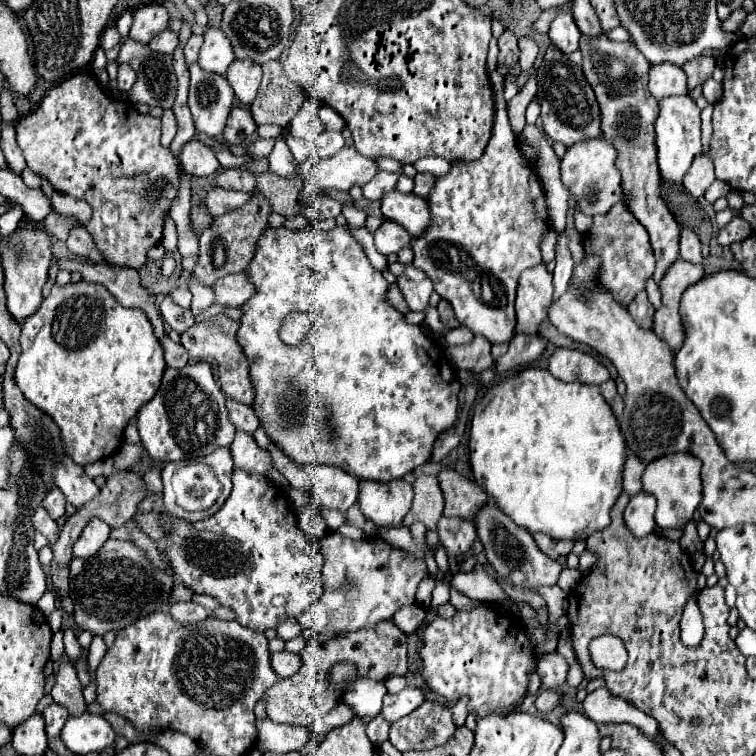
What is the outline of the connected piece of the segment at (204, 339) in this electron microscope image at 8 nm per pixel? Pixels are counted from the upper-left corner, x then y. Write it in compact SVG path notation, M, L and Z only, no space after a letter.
M218 313L210 317L210 321L202 321L194 325L192 329L182 333L182 345L190 353L190 359L214 359L218 363L218 377L220 377L220 387L222 391L246 405L252 405L254 401L254 385L250 381L250 369L248 369L248 359L244 357L244 351L240 349L240 343L236 341L236 331L238 331L238 321L226 317L226 313Z

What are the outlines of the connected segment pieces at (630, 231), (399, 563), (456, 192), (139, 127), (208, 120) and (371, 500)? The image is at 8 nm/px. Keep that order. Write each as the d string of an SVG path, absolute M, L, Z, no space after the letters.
M620 201L620 205L614 205L608 213L594 217L590 231L584 235L584 249L600 257L596 283L602 289L610 291L614 299L624 307L628 307L636 293L646 287L646 281L654 273L656 261L648 241L648 231L644 229L644 225L640 225L640 221L636 221L636 217L632 217L632 211L624 201Z
M336 531L328 533L320 545L326 557L324 595L300 613L298 621L302 627L312 627L318 635L344 635L392 619L402 605L416 601L416 589L426 573L426 565L402 549L392 547L380 537L354 541Z
M490 73L490 81L494 87L494 131L492 137L476 161L454 161L450 163L450 171L444 177L434 181L430 191L430 225L424 235L414 237L410 241L414 251L414 261L418 269L422 269L434 283L434 291L448 299L454 307L456 319L474 331L474 335L486 337L490 343L508 343L514 337L516 325L516 279L524 269L530 269L542 263L540 243L546 233L552 231L546 193L536 173L536 165L528 161L518 147L518 137L512 131L508 119L508 107L504 99L504 75Z
M78 73L66 81L62 81L60 85L52 87L46 97L42 99L42 103L38 105L38 109L26 117L20 117L18 125L16 125L16 141L18 141L18 147L22 149L24 153L24 159L26 165L40 175L44 177L56 191L60 193L66 193L66 195L72 195L76 199L84 199L90 207L92 207L92 219L90 223L86 225L88 233L92 235L98 251L108 257L112 263L116 265L124 265L124 267L130 267L130 269L142 269L144 263L146 263L146 251L148 247L156 245L160 239L162 239L162 215L164 211L170 209L174 197L176 197L176 191L178 191L178 163L174 159L174 155L170 153L170 149L162 147L160 145L160 119L158 117L152 117L152 115L142 115L138 113L128 101L122 101L120 97L112 97L108 95L108 91L104 91L100 85L98 85L98 77L92 75L92 73Z
M198 63L188 65L188 71L190 71L188 107L192 111L194 127L198 133L218 137L222 135L226 117L230 113L234 91L224 75L206 73L198 67Z
M404 479L376 483L360 481L358 505L376 525L400 525L410 509L414 489Z

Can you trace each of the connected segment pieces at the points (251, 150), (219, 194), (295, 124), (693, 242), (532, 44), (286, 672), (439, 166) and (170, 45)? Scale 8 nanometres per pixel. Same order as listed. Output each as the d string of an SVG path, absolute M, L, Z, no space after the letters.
M270 137L270 139L258 139L256 143L252 143L250 147L248 147L248 155L252 155L254 159L262 159L262 157L268 157L270 155L270 151L272 151L272 147L274 147L274 143L276 143L276 139L274 137Z
M210 189L204 197L202 203L208 209L208 213L212 217L224 215L236 207L242 207L248 201L250 193L242 193L242 191L228 191L228 189Z
M306 97L306 101L302 103L300 111L296 113L296 117L290 121L290 133L294 137L304 137L304 139L314 139L324 131L324 123L316 111L316 103L314 97Z
M688 227L682 229L680 257L690 261L690 263L700 263L702 261L702 243L700 243L698 235L692 229L688 229Z
M522 35L518 39L518 43L520 43L520 67L524 71L524 69L534 65L534 59L538 55L538 45L530 35Z
M278 651L272 653L272 669L278 673L278 677L290 677L300 669L302 661L298 653L290 653L290 651Z
M422 157L414 163L416 171L426 171L432 173L434 177L442 175L446 171L446 159L444 157Z
M164 29L162 33L158 33L152 41L150 41L150 49L158 51L158 53L174 53L174 49L178 47L178 35L170 29Z

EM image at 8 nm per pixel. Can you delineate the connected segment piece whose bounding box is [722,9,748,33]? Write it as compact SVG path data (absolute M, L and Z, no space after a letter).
M736 9L736 11L734 11L734 13L732 13L728 19L726 19L726 21L722 21L722 23L724 23L722 27L724 27L726 31L736 33L736 31L740 31L740 27L742 27L742 23L744 23L746 15L748 15L748 13L746 13L744 9Z

